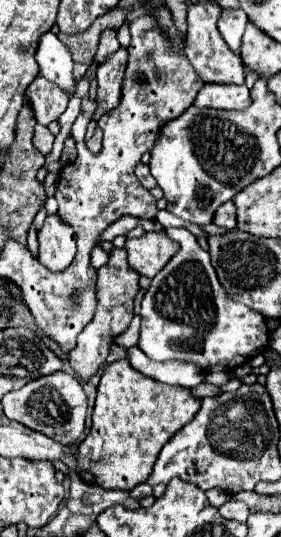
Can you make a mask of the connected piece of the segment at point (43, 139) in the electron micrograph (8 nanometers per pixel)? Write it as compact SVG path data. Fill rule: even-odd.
M37 124L37 126L35 126L33 144L39 148L39 152L49 154L49 152L51 152L51 148L53 148L53 140L55 140L55 136L49 132L49 128L47 128L47 126L41 126L41 124Z

